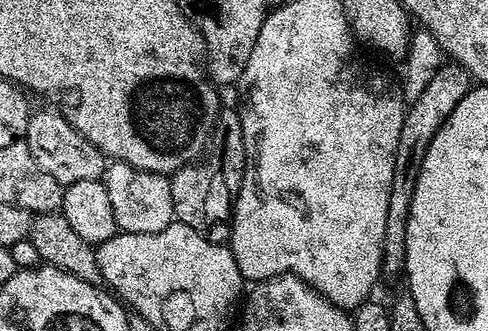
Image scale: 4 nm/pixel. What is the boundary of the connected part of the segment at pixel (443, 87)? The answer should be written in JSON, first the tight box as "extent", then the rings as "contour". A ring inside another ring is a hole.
{"extent":[382,63,470,276],"contour":[[[441,63],[440,69],[430,78],[426,90],[418,94],[408,105],[402,122],[402,130],[398,134],[398,150],[394,162],[394,178],[388,195],[386,206],[386,234],[382,242],[382,272],[387,276],[400,276],[404,270],[404,259],[406,258],[406,226],[410,214],[410,202],[414,194],[416,176],[420,173],[420,163],[440,127],[446,122],[446,118],[462,102],[462,98],[470,91],[470,77],[458,63]]]}

